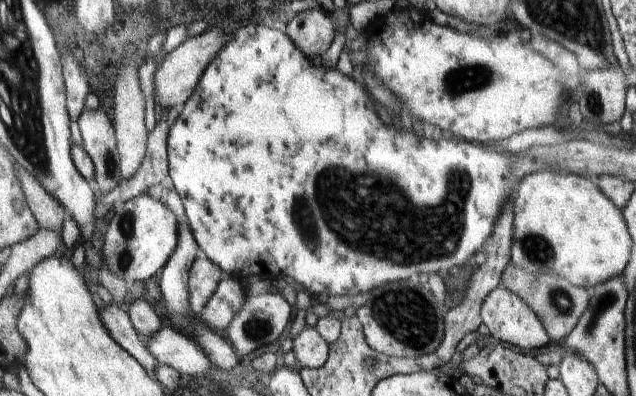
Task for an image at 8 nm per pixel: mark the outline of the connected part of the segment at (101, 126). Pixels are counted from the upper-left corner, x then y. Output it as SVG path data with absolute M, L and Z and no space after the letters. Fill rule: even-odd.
M84 109L77 123L83 138L83 149L94 167L94 192L98 197L119 185L119 152L115 130L108 110Z

